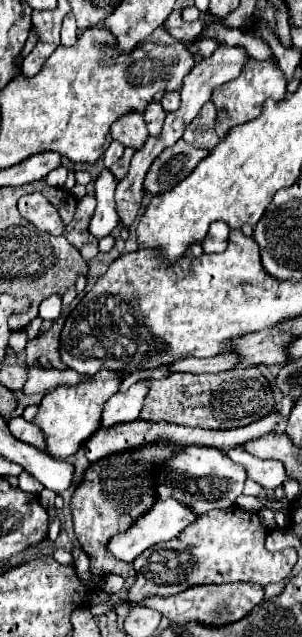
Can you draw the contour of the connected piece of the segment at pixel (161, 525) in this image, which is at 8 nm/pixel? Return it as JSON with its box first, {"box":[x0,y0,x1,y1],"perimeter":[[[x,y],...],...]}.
{"box":[108,497,198,561],"perimeter":[[[172,497],[158,499],[156,505],[134,523],[134,527],[130,527],[126,533],[120,533],[120,535],[112,537],[112,541],[108,543],[108,549],[120,561],[134,561],[144,549],[148,549],[148,547],[152,547],[156,543],[170,541],[172,537],[178,537],[182,533],[182,529],[192,525],[196,519],[198,519],[198,515],[188,505],[184,507],[184,503],[180,503],[180,501],[172,499]]]}

